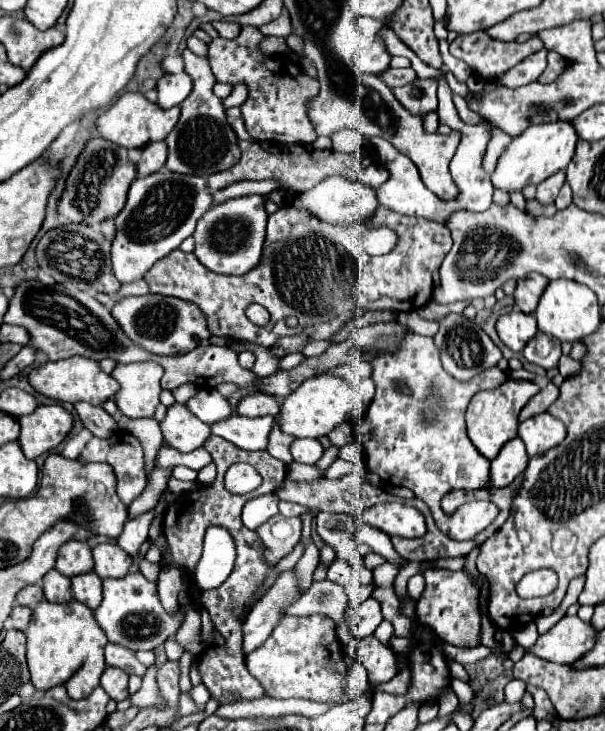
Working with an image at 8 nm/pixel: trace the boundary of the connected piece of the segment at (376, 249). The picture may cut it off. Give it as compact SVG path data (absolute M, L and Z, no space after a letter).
M371 229L363 235L363 239L365 239L365 249L371 255L389 253L395 245L395 235L389 229Z

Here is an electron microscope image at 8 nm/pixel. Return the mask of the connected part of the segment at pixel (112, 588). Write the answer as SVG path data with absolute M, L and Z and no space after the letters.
M127 573L121 579L103 581L103 601L99 609L95 609L95 619L111 643L123 645L131 651L139 651L155 649L157 645L165 643L171 635L175 635L183 621L183 615L167 615L159 601L157 585L147 581L141 573Z

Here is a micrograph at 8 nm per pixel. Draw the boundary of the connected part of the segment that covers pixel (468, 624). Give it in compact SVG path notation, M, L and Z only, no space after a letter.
M425 571L425 591L415 603L415 619L439 639L459 647L479 645L479 587L467 571Z

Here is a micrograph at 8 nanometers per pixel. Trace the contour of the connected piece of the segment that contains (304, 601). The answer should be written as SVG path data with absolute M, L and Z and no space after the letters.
M323 579L313 581L311 589L305 591L299 601L287 607L287 615L327 615L337 623L337 637L343 647L351 641L349 623L343 621L343 611L347 607L347 591L335 581Z

